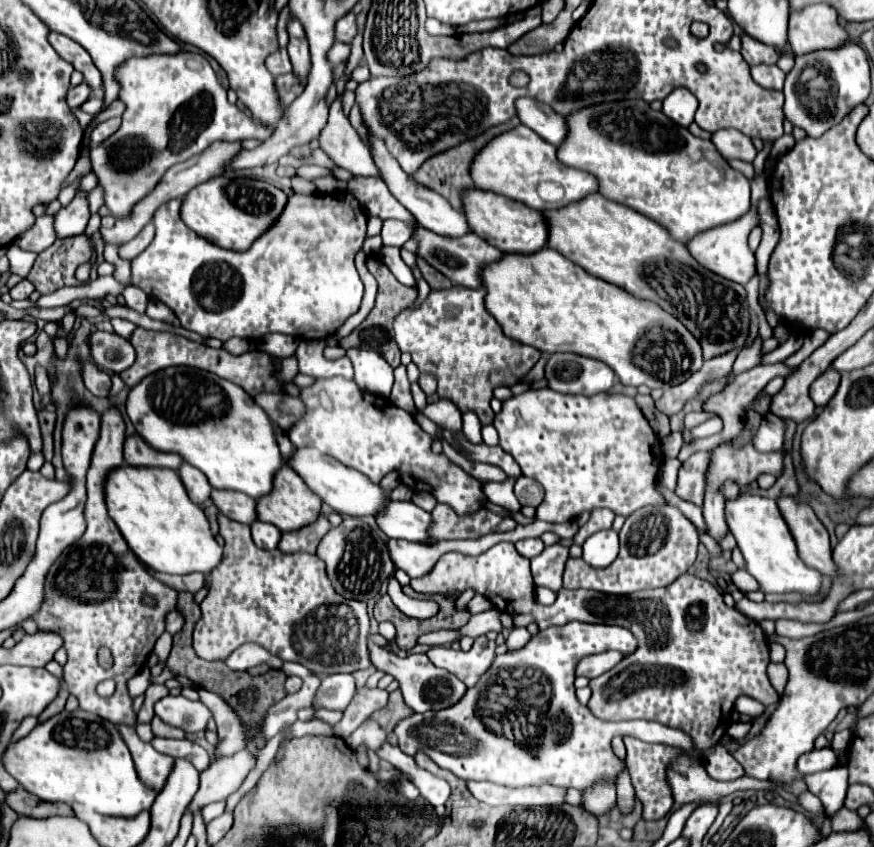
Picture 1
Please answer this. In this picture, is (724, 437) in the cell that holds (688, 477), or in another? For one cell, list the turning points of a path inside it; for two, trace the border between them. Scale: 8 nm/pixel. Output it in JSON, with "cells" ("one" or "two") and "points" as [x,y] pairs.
{"cells":"two","points":[[681,464],[683,464],[685,460],[688,460],[689,456],[691,456],[693,452],[712,451]]}

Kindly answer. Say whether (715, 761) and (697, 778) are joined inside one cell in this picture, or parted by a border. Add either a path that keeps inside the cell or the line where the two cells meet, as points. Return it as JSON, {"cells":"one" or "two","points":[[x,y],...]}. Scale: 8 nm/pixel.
{"cells":"two","points":[[703,761],[707,774],[715,780],[730,782],[744,775]]}

